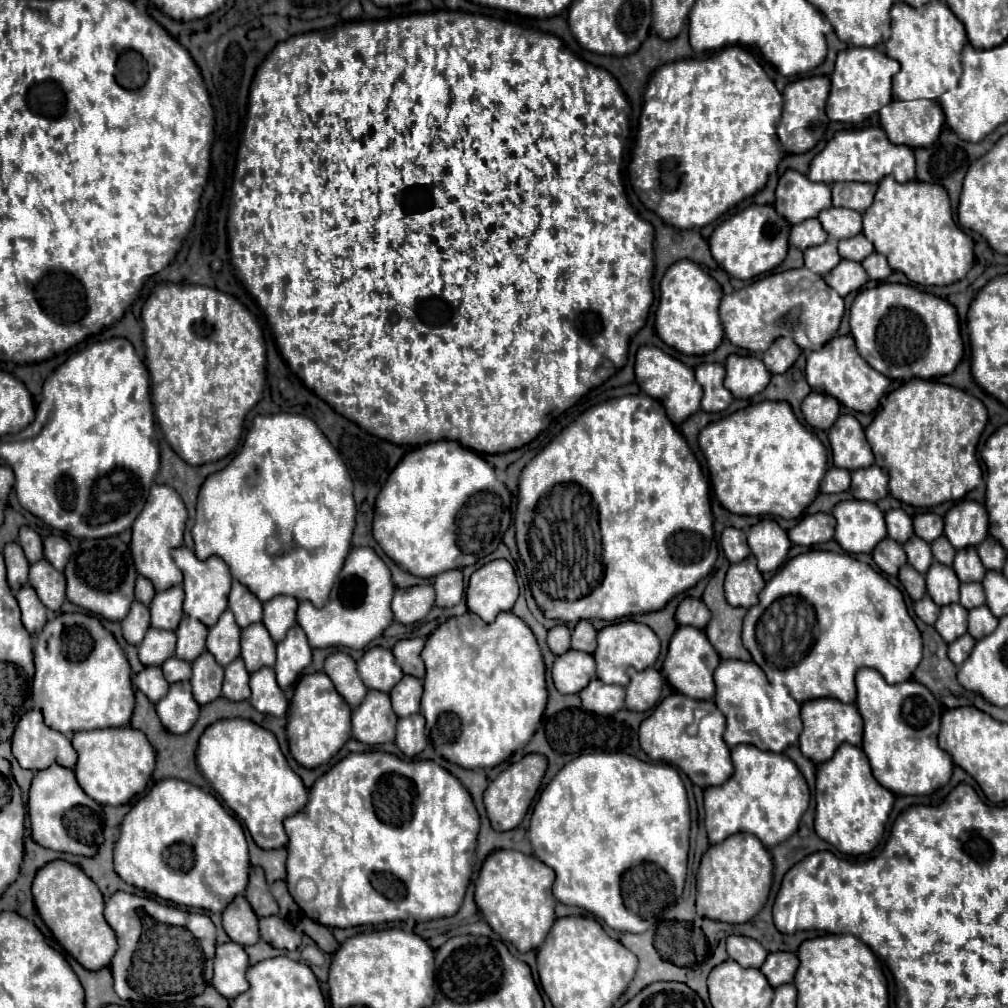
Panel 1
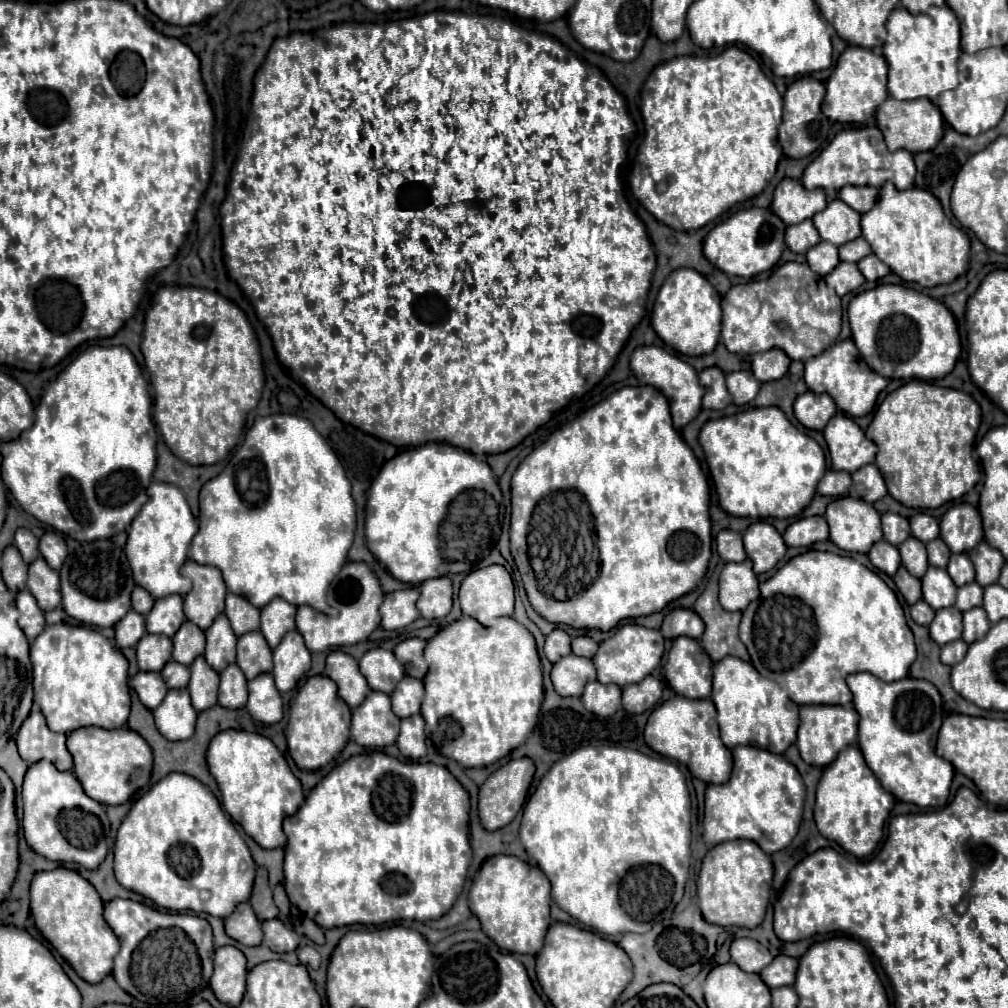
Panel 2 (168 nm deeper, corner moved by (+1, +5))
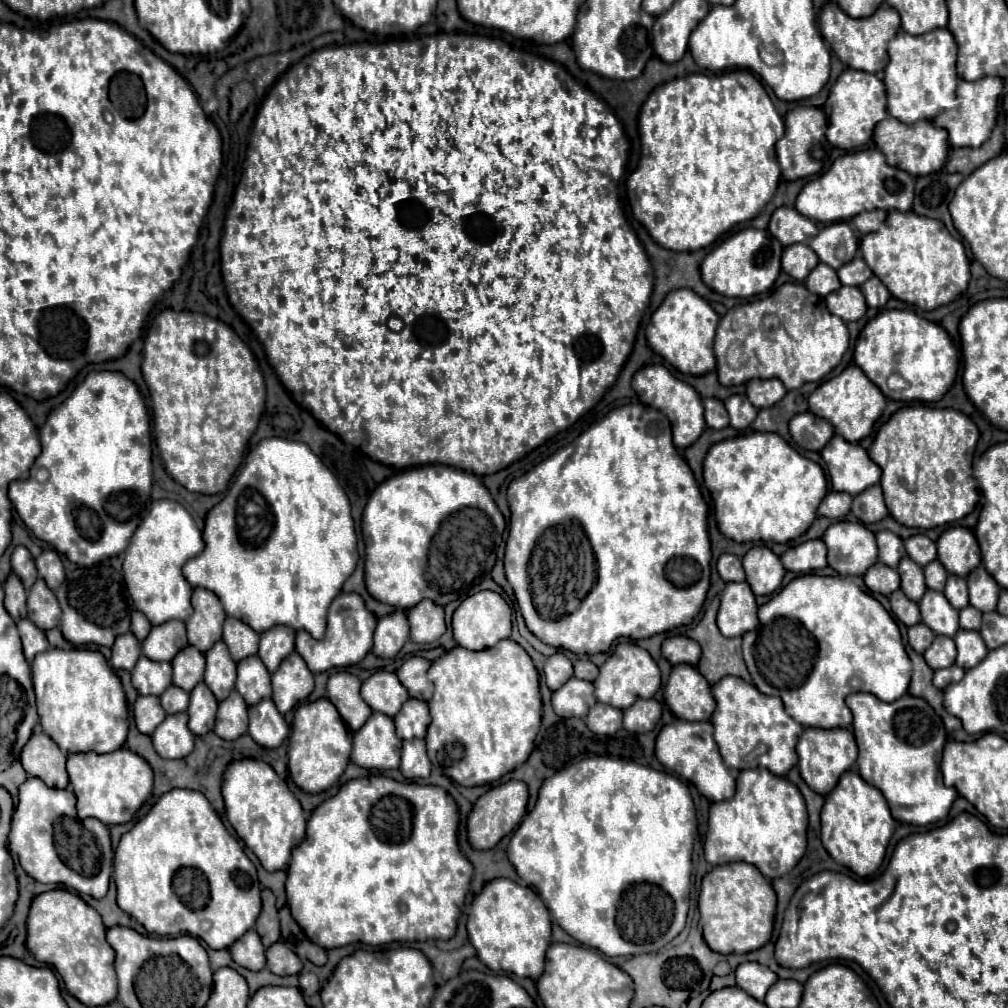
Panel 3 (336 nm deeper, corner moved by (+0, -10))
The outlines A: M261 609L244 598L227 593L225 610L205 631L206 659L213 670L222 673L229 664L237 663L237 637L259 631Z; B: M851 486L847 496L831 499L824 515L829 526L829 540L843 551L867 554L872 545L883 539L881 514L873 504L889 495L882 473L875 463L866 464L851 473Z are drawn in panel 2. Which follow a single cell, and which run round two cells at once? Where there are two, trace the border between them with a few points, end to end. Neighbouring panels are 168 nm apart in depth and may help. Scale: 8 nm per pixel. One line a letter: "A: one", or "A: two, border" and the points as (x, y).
A: two, border (223, 614), (229, 621), (231, 630), (237, 636)
B: two, border (847, 495), (860, 499), (872, 504)

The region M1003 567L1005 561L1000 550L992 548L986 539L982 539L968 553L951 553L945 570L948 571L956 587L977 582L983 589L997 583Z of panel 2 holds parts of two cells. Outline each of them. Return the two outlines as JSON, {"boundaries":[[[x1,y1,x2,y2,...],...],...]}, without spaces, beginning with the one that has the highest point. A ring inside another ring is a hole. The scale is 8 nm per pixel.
{"boundaries":[[[982,539,967,554,974,564,975,582,981,584,982,589,997,583,1001,570,1005,567,1005,561,1000,550,992,548,986,539]],[[951,553,949,564,945,570,948,571,948,575,952,578,956,587,975,582,974,564,970,561,967,553]]]}

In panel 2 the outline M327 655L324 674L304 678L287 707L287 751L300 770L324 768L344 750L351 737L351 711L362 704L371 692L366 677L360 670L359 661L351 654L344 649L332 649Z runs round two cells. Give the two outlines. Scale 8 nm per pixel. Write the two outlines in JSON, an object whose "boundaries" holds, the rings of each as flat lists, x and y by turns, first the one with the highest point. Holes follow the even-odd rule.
{"boundaries":[[[332,649,328,651,327,655,323,675,334,681,338,696,353,711,359,704,362,704,367,694,371,692,366,677,360,670,359,661,355,660,344,649]],[[325,675,304,678,294,695,287,707,289,712,288,725,285,728,285,739,288,740,287,751,290,752,289,755,300,770,314,771,324,768,344,750,346,743,349,742,351,737,351,708,338,696,334,681]]]}

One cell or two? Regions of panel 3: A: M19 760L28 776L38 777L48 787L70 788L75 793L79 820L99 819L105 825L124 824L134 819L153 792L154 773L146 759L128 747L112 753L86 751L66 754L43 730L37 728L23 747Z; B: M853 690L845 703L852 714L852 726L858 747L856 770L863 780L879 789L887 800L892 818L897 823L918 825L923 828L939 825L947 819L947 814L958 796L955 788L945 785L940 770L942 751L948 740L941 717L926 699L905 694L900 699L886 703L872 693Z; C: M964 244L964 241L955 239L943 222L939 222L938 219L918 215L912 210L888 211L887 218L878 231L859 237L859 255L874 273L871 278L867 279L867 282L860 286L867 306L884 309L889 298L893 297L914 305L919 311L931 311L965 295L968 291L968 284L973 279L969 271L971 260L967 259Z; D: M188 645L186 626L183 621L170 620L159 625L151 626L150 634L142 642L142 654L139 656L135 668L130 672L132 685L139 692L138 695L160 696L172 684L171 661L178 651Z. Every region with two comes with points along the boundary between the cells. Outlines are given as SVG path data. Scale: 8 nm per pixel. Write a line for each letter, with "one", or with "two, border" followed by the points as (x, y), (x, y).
A: two, border (68, 754), (65, 760), (65, 770), (68, 775), (69, 786)
B: one
C: two, border (874, 275), (882, 282), (892, 296)
D: two, border (142, 654), (153, 660), (166, 660), (170, 662)

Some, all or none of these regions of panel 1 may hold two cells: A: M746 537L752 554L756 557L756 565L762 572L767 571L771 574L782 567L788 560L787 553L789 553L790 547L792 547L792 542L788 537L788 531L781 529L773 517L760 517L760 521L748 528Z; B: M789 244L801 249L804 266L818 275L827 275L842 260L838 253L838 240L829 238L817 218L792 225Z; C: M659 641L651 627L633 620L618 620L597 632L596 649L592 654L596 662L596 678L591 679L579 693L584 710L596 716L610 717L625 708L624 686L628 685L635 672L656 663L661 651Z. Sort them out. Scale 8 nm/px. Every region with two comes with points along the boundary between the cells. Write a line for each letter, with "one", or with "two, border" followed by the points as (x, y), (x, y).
A: one
B: two, border (828, 237), (820, 244), (808, 246), (802, 251)
C: two, border (596, 678), (610, 683), (623, 686)

